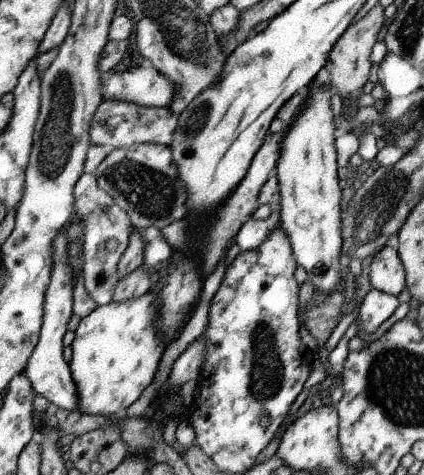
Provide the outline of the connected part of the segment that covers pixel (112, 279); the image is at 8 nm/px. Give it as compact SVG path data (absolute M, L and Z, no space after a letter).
M83 173L75 184L74 196L75 212L83 221L84 243L81 246L81 256L85 288L94 302L105 305L112 301L112 293L119 281L119 260L129 243L131 222L126 212L98 186L94 173Z

